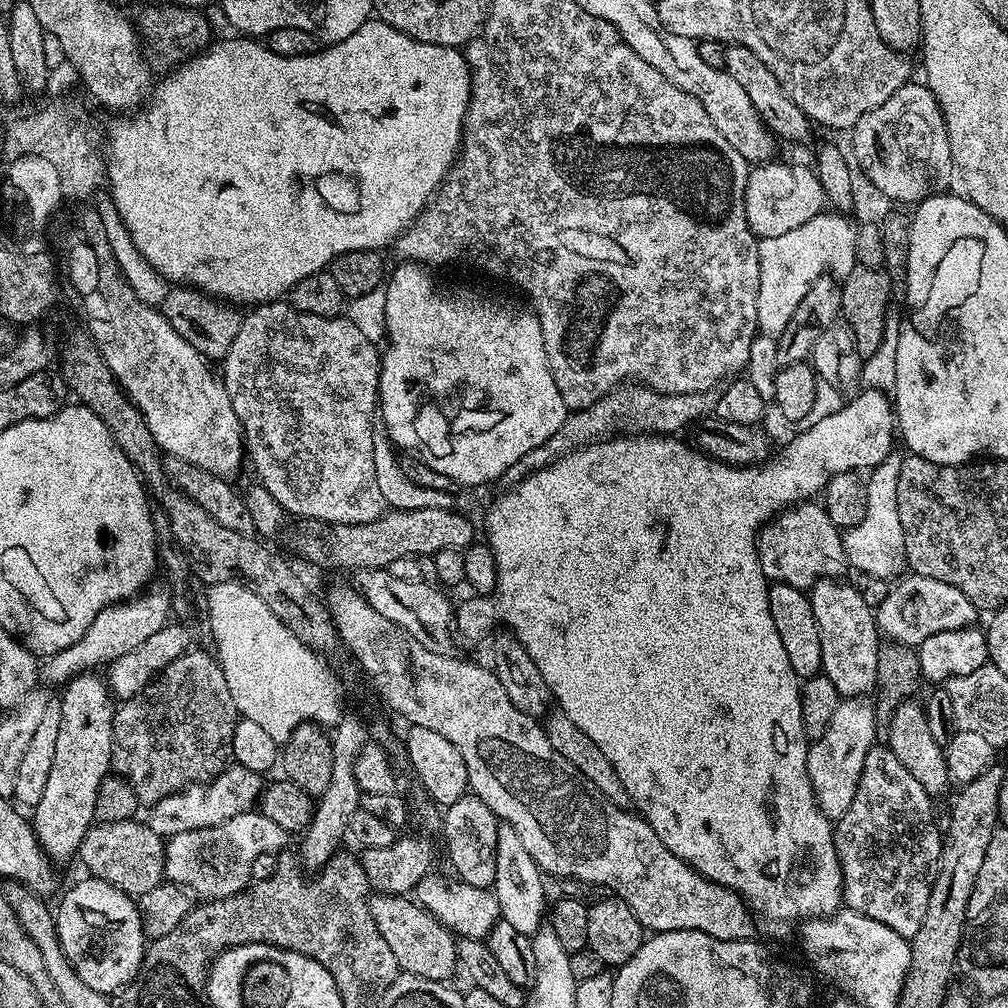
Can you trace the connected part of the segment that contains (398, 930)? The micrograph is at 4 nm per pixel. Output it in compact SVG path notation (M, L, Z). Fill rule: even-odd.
M376 894L369 899L368 905L374 926L378 926L378 934L386 938L387 945L403 971L427 980L451 981L452 971L458 968L458 940L451 929L436 917L421 914L420 904L407 895Z

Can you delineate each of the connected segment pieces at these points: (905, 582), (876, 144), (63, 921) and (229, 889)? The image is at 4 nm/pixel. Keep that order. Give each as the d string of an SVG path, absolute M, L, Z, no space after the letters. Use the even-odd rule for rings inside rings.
M904 574L892 585L893 588L885 594L880 608L878 604L875 609L876 627L885 641L902 644L905 648L916 648L934 634L942 634L946 630L971 628L977 623L978 609L974 602L970 602L970 598L962 594L962 590L938 578Z
M923 82L903 84L882 106L862 114L850 130L850 142L866 177L897 205L915 206L928 196L947 193L948 183L954 180L944 115Z
M84 878L63 896L56 908L56 936L78 976L91 989L110 996L136 979L148 938L139 905L132 896L102 879Z
M259 810L243 812L218 826L186 830L167 837L164 875L171 883L200 895L205 901L239 897L251 883L254 858L267 852L279 853L287 840L290 833L270 822Z

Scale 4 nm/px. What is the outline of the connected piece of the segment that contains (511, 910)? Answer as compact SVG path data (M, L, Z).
M503 822L498 826L498 846L496 847L496 882L494 891L500 907L500 919L510 922L518 934L526 934L529 938L546 920L546 904L544 908L544 880L540 868L534 862L530 850L522 846L522 838L514 834L514 828Z

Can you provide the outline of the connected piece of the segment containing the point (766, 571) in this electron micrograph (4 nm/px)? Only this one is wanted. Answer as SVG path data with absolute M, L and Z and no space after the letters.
M801 502L772 517L761 527L756 537L756 553L762 566L762 574L769 582L789 584L795 588L811 590L820 580L843 577L844 568L849 567L847 554L844 553L841 529L830 522L830 514L826 514L823 503Z

